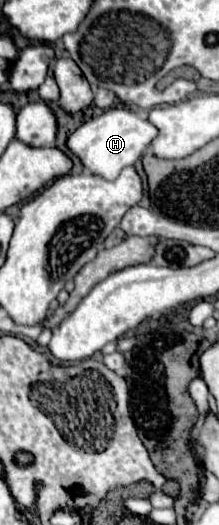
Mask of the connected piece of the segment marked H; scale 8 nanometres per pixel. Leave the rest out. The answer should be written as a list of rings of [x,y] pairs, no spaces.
[[[113,107],[89,119],[81,127],[77,127],[67,137],[65,143],[71,155],[79,157],[81,165],[87,171],[103,179],[115,179],[123,167],[129,167],[141,159],[141,155],[145,153],[149,143],[155,139],[155,135],[157,135],[157,129],[145,117],[137,117],[131,109],[125,109],[125,107]]]

